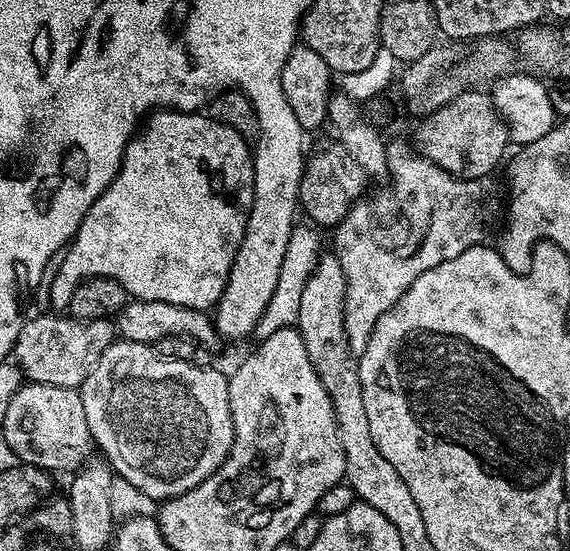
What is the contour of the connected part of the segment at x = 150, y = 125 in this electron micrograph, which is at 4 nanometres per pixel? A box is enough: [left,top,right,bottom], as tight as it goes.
[47,110,255,310]

